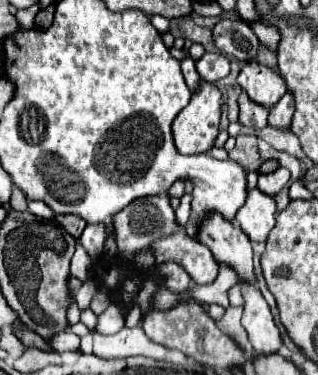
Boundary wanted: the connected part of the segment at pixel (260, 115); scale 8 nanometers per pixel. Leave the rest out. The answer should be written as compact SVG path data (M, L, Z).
M246 92L240 94L238 104L240 104L240 124L242 124L242 126L264 128L264 126L268 124L270 108L262 106L262 104L254 104L254 100L250 100Z

